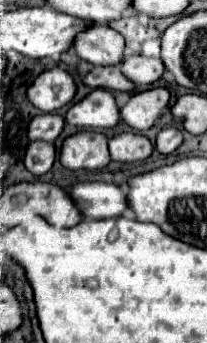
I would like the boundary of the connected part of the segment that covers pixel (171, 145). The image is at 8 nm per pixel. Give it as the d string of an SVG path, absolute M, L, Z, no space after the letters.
M164 126L156 136L156 150L162 154L174 152L182 144L182 132L176 126Z

